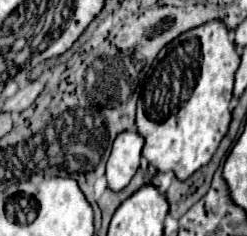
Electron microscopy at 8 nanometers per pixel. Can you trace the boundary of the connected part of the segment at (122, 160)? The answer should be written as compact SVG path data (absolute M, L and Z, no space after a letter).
M123 131L113 141L111 155L107 159L107 181L109 189L121 191L135 171L139 169L141 161L141 149L145 145L145 139L137 131Z

